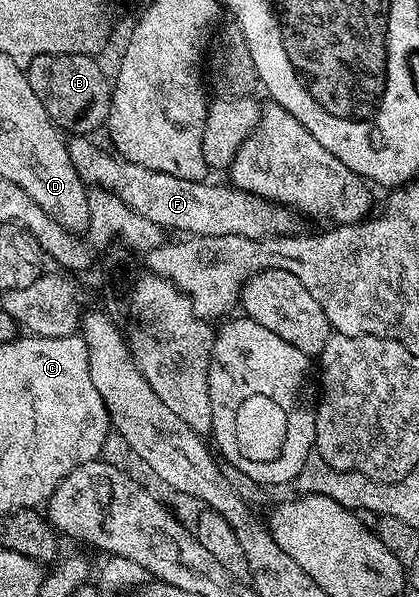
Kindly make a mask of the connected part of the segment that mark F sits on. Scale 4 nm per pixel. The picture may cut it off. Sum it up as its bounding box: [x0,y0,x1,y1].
[68,135,297,241]

